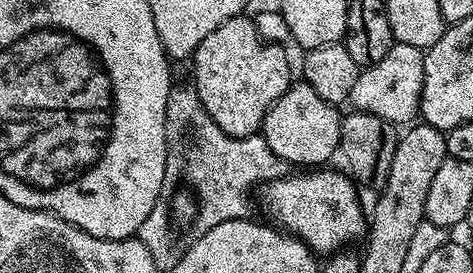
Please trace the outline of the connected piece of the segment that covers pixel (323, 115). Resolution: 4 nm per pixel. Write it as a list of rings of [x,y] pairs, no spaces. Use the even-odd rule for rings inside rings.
[[[290,84],[289,90],[269,109],[263,126],[267,147],[278,162],[290,161],[297,167],[321,167],[338,152],[341,144],[341,118],[338,106],[327,103],[310,85]]]

